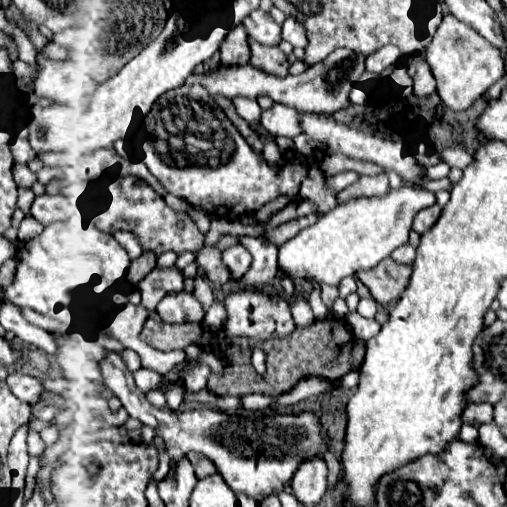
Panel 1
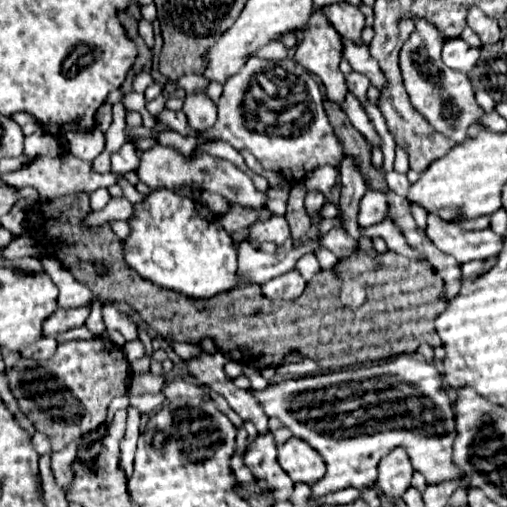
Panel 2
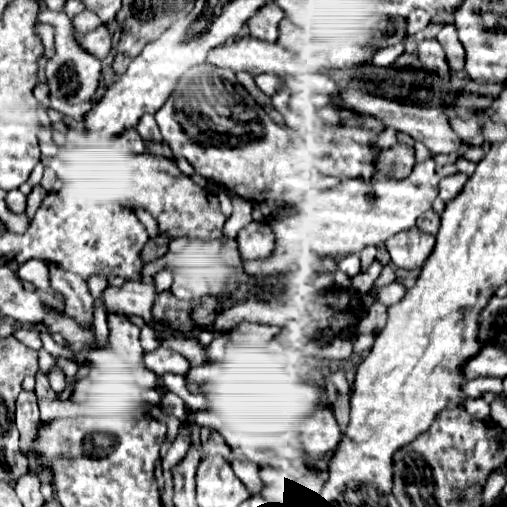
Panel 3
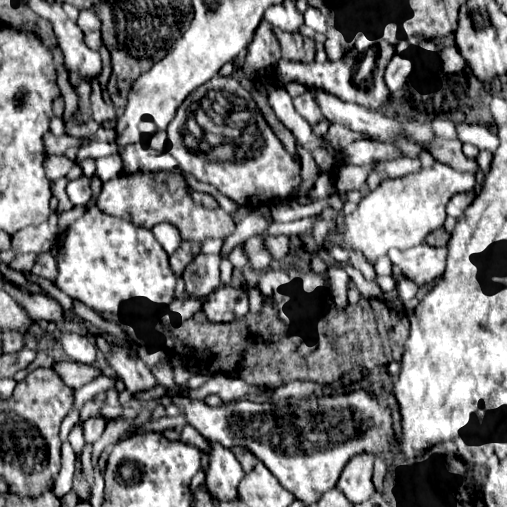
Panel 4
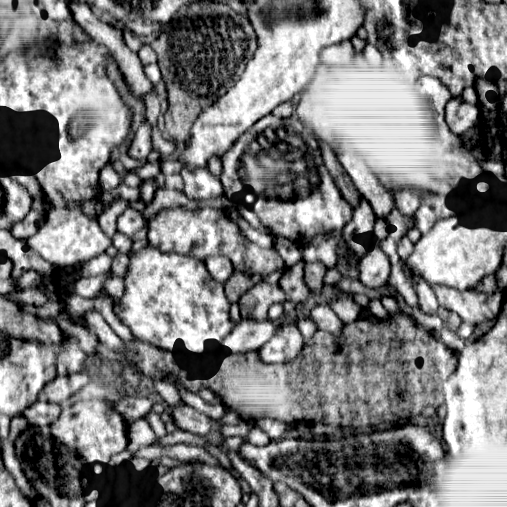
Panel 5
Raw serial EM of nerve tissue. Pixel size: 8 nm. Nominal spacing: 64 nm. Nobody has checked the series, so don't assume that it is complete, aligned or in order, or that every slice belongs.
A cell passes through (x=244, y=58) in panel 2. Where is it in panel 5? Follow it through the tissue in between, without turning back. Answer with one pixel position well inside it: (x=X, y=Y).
(x=292, y=31)

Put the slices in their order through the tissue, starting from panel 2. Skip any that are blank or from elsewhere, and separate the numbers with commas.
2, 5, 4, 1, 3

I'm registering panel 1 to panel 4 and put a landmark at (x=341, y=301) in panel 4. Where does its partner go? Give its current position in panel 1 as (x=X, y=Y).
(x=302, y=314)

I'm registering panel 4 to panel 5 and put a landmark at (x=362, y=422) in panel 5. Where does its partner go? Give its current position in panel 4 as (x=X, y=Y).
(x=315, y=383)

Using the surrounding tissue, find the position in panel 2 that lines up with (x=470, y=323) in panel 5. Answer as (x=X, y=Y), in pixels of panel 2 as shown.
(x=466, y=262)

